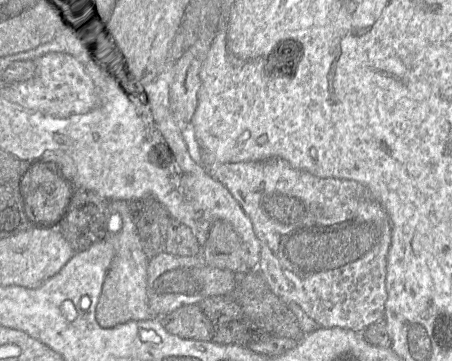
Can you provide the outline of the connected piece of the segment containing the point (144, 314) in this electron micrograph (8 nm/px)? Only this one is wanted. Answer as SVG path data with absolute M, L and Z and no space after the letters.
M106 200L106 208L105 208L105 239L104 240L100 240L100 241L106 241L108 243L110 243L110 245L113 248L113 259L111 261L110 267L106 273L104 282L103 282L103 286L101 289L101 293L99 296L99 300L97 302L96 305L96 309L95 309L95 319L97 321L97 323L100 325L101 328L104 329L109 329L112 327L115 327L117 325L120 324L124 324L126 322L129 321L145 321L145 320L149 320L152 318L159 318L159 317L154 317L153 316L153 312L149 307L148 304L148 296L147 296L147 269L148 269L148 261L149 259L147 258L146 254L143 251L142 248L142 244L136 229L136 225L135 222L133 221L131 215L130 215L130 211L129 211L129 205L128 205L128 201L129 200L120 200L120 201L116 201L116 200Z

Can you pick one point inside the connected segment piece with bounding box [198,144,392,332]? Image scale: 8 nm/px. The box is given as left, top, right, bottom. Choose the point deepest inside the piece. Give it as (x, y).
(324, 242)

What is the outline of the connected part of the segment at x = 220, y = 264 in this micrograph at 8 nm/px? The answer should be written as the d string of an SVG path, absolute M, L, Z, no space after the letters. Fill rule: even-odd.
M218 219L211 225L200 255L212 267L238 272L246 271L245 250L246 244L232 224Z

